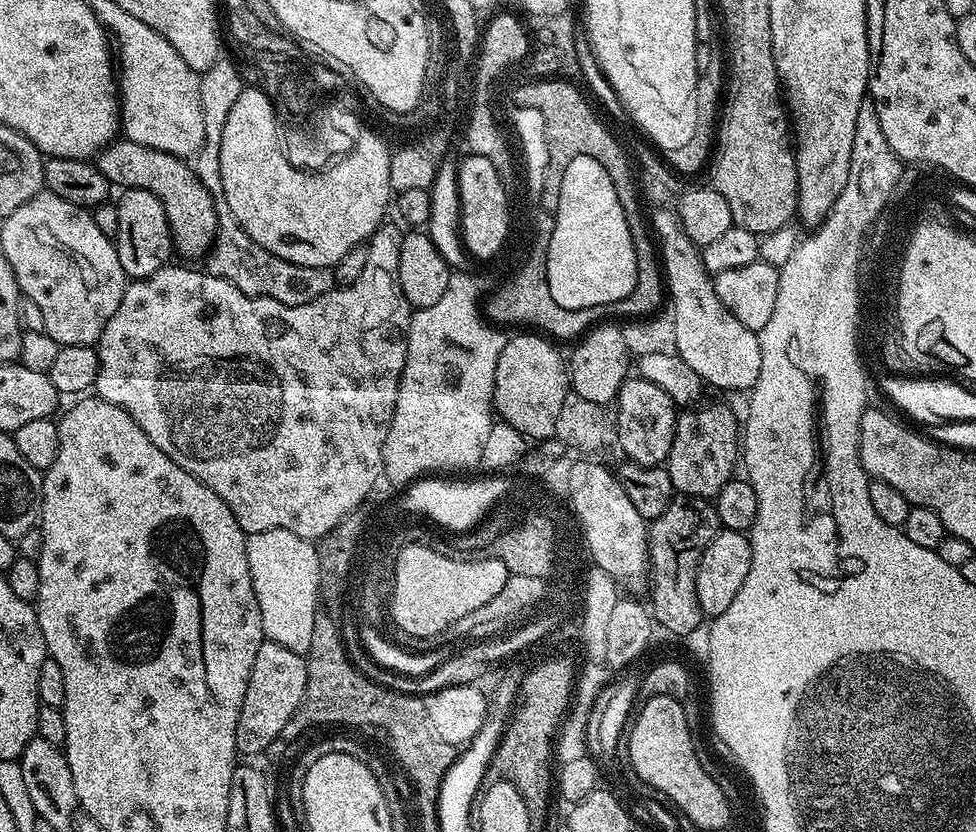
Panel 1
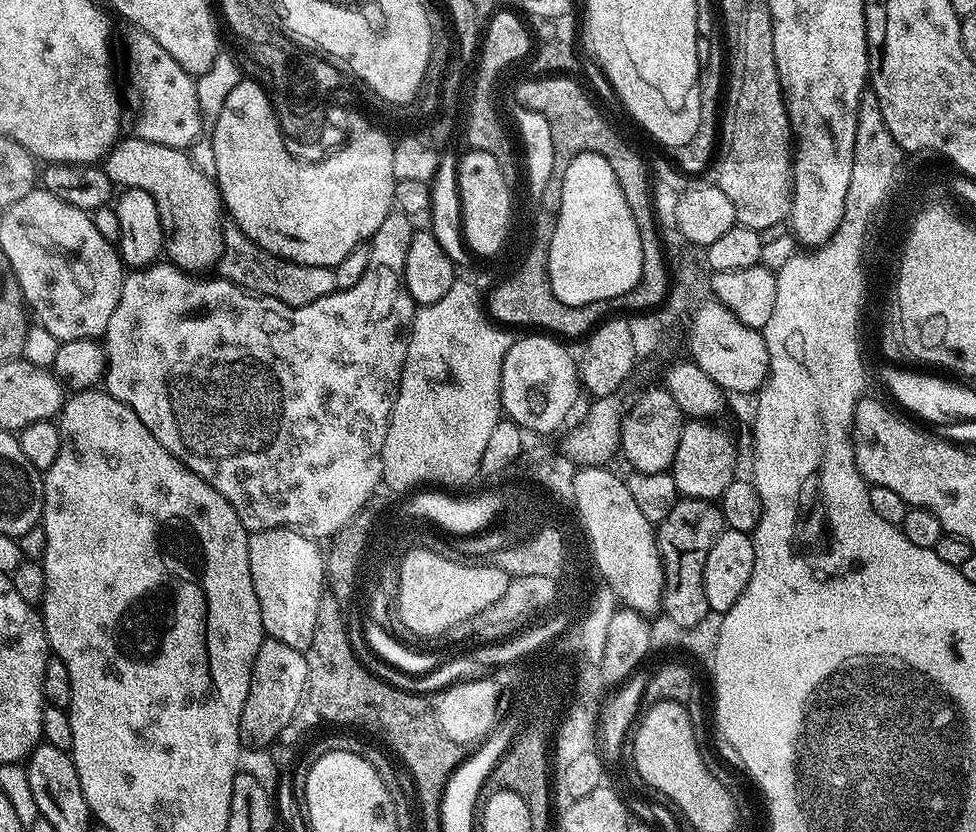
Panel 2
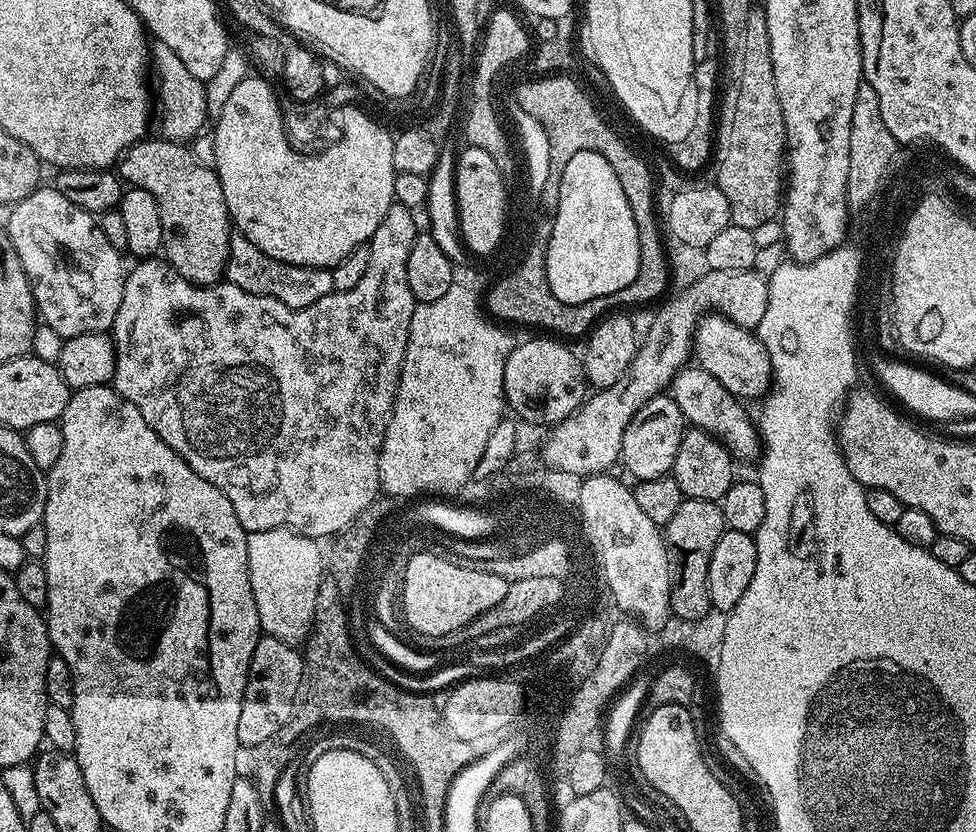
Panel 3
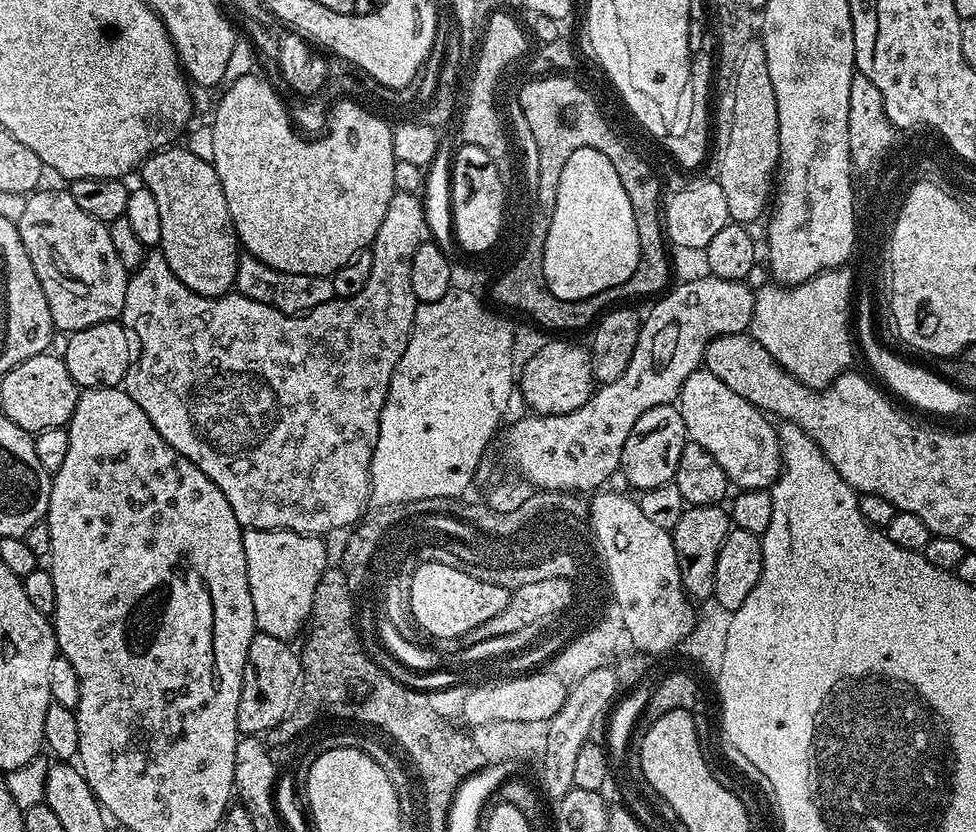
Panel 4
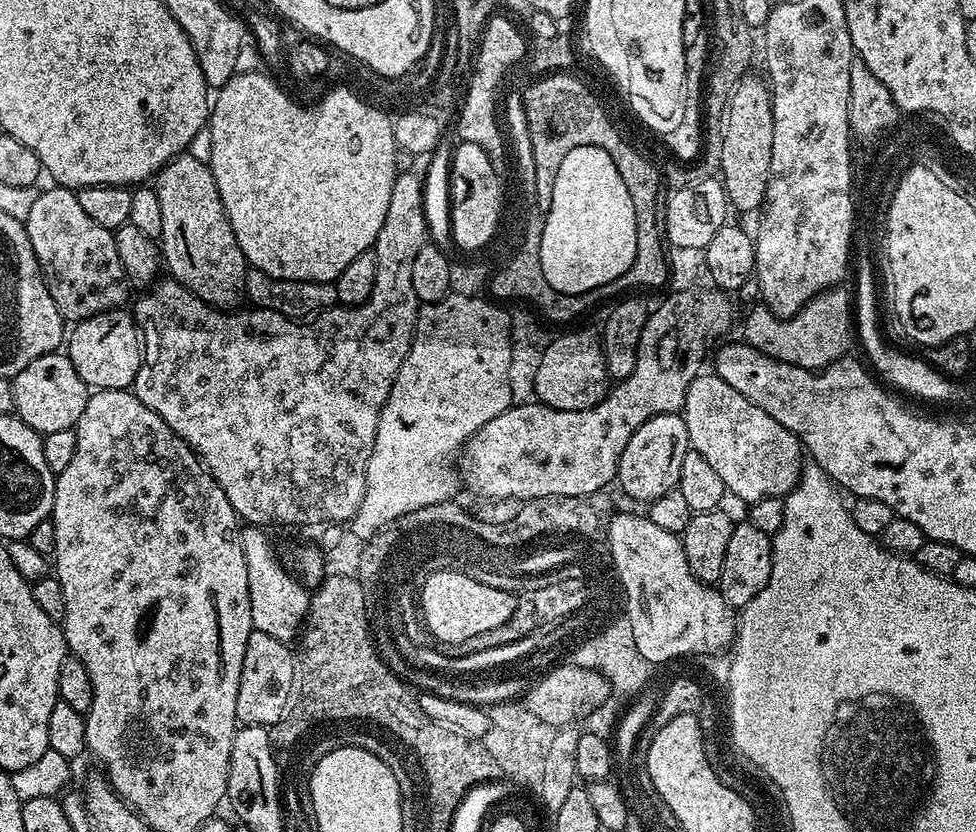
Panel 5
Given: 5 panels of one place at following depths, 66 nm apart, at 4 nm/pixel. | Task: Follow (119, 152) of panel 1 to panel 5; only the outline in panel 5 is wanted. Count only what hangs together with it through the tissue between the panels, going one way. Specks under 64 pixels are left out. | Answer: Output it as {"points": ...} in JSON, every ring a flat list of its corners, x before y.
{"points":[[187,154,175,156,156,173,154,187,162,205,162,234,158,243,167,275,202,298,204,304,231,309,244,291,246,261,222,206,211,167]]}

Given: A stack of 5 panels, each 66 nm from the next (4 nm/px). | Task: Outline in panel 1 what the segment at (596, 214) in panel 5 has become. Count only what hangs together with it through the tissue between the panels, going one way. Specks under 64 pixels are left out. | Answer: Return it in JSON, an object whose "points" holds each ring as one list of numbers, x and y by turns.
{"points":[[579,156,570,162,570,166,566,166,554,215,555,224,548,254,548,281,550,294,554,294,554,302,567,308,589,308,613,304,626,298,630,290,634,290,636,281,634,242,630,226,626,226,622,202,618,202,614,182,610,182,610,174,602,166,602,162,594,162,594,158]]}

